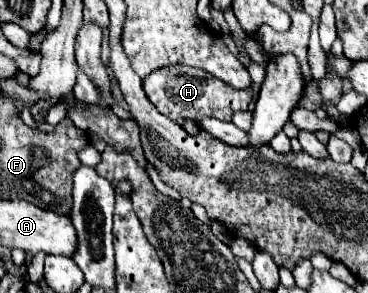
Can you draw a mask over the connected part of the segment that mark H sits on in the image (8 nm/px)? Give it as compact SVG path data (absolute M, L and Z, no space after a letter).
M182 64L158 68L156 72L148 74L142 80L142 88L144 88L148 100L156 106L156 110L164 116L170 116L172 120L188 118L192 122L198 122L206 116L214 116L222 122L230 122L232 114L238 110L246 110L252 100L252 88L236 90L204 70L188 68Z

